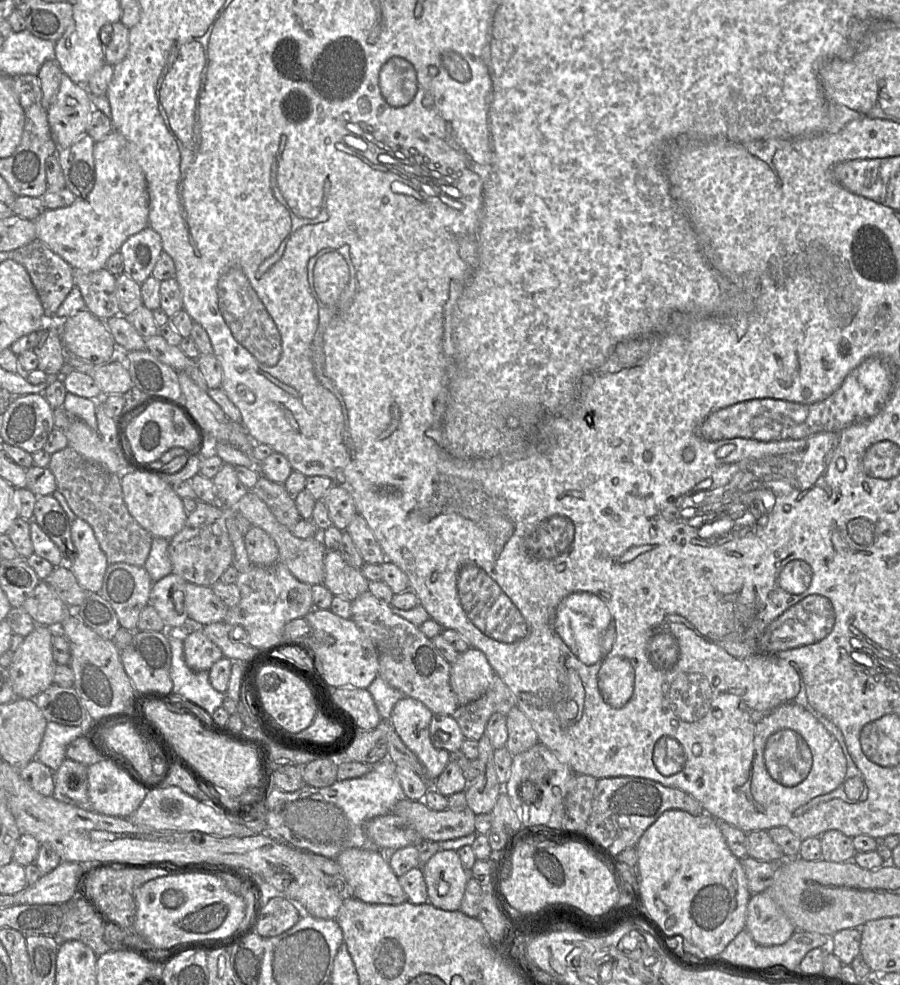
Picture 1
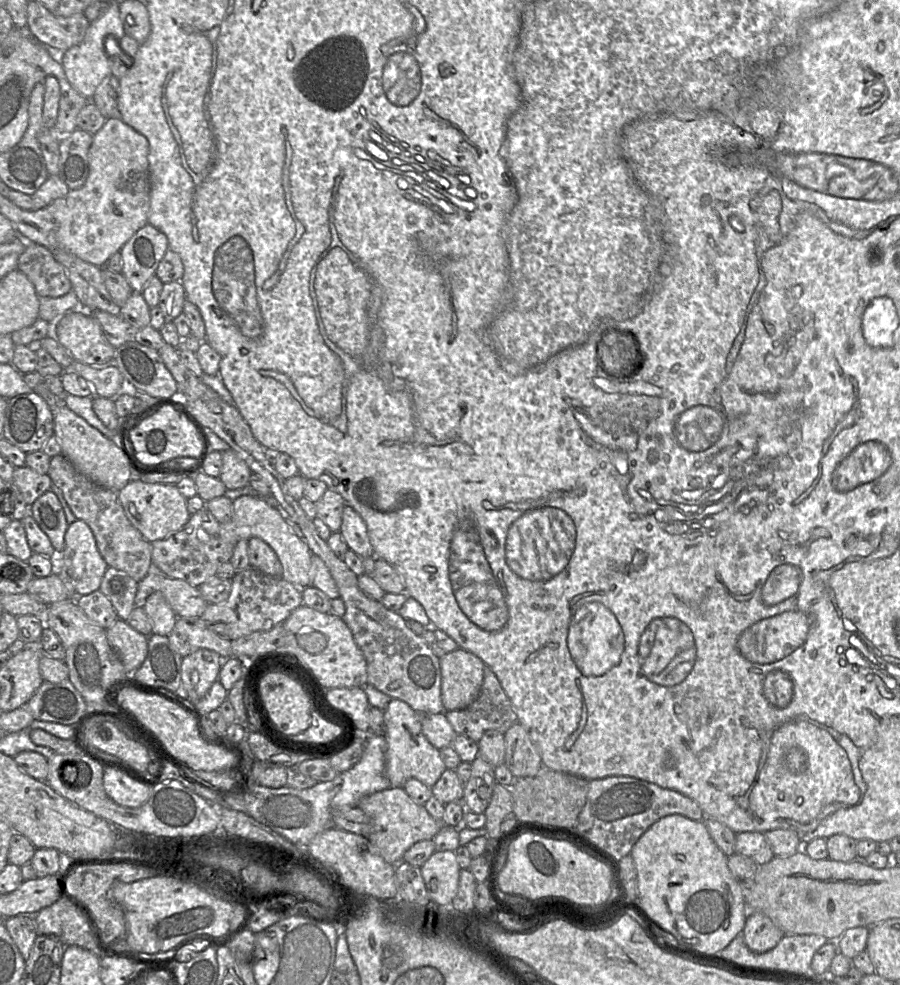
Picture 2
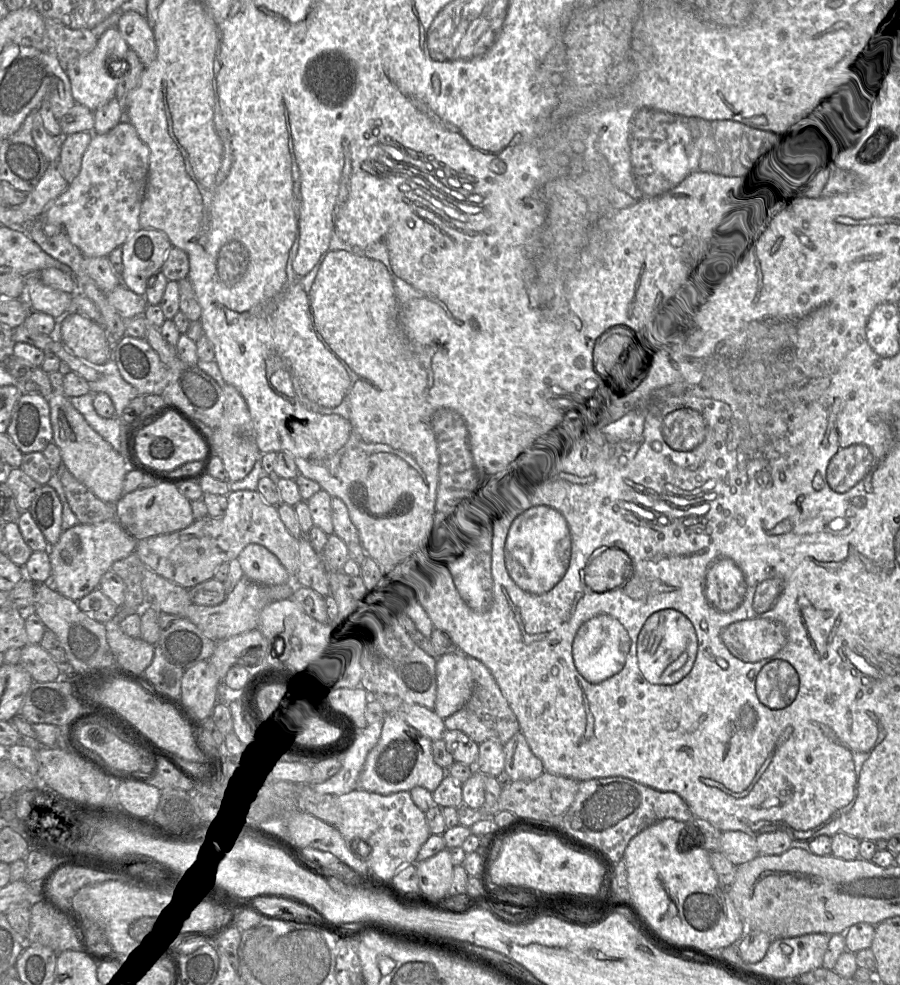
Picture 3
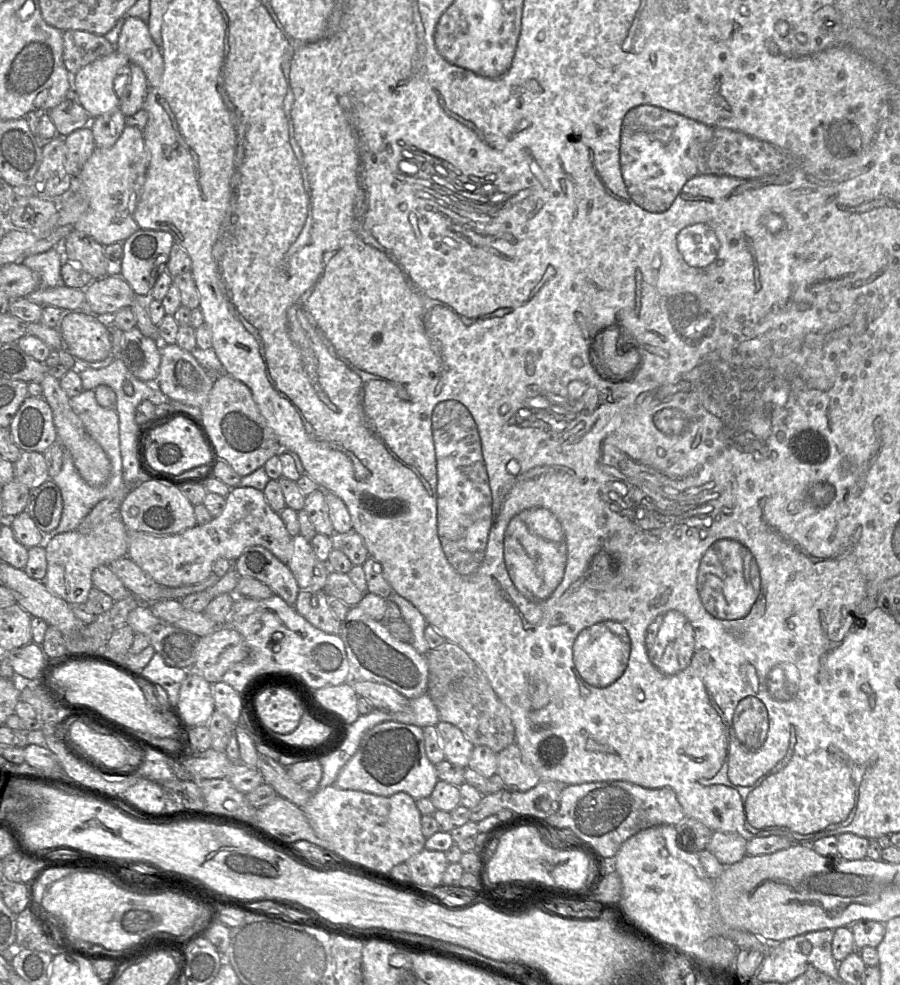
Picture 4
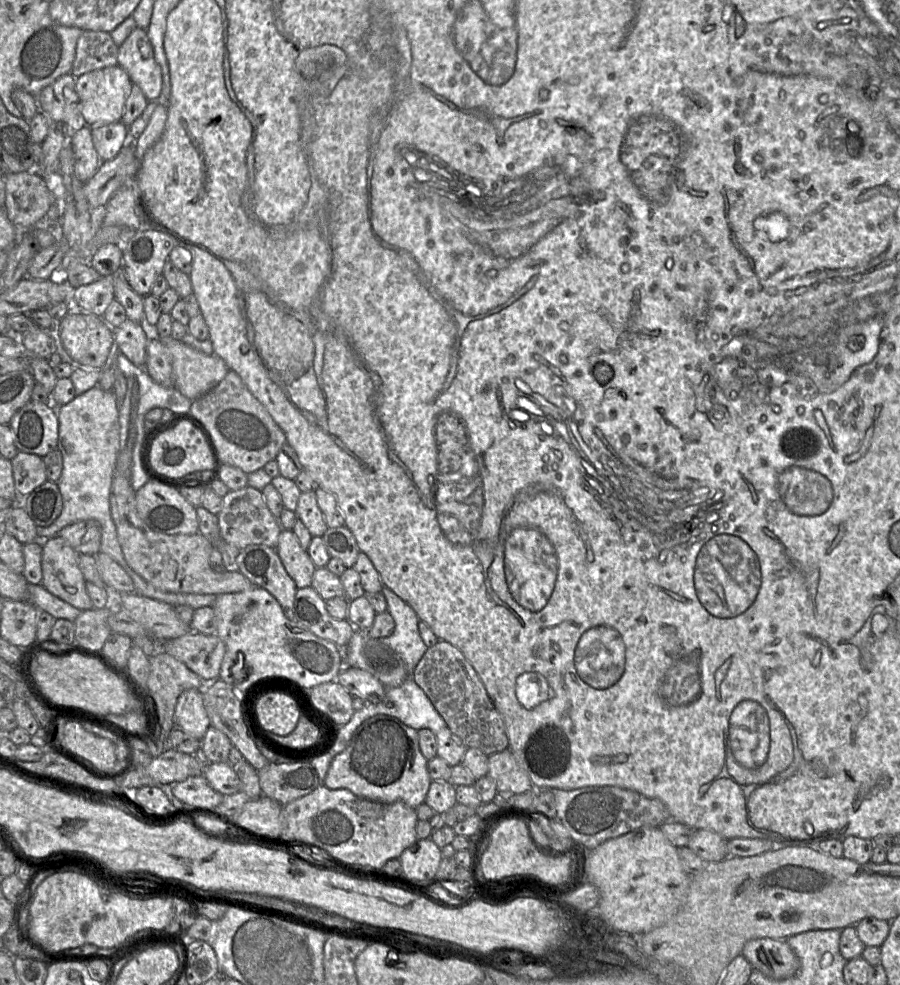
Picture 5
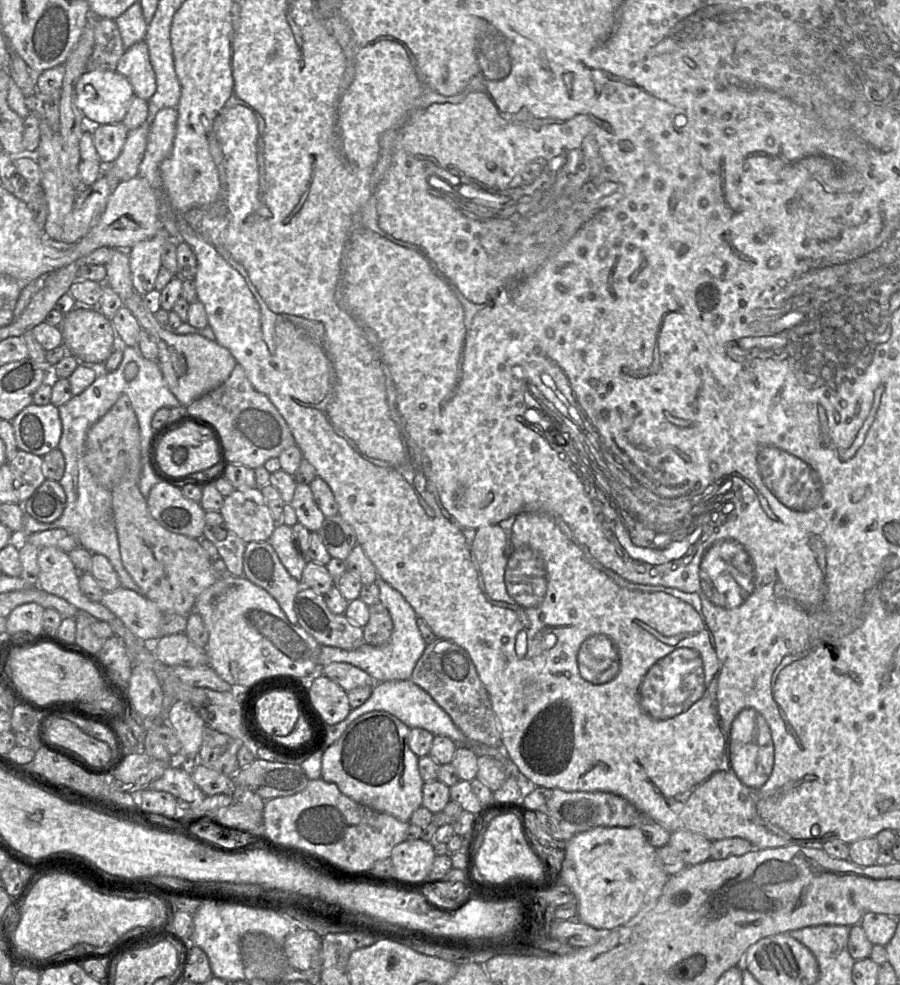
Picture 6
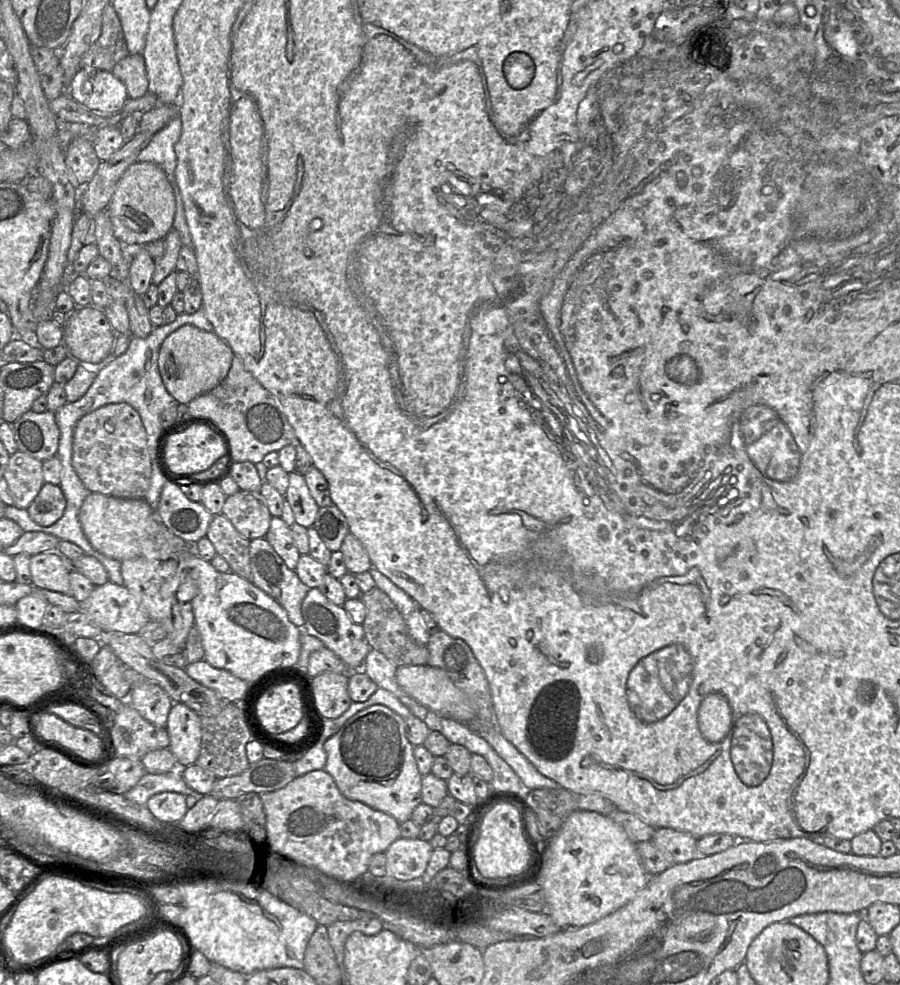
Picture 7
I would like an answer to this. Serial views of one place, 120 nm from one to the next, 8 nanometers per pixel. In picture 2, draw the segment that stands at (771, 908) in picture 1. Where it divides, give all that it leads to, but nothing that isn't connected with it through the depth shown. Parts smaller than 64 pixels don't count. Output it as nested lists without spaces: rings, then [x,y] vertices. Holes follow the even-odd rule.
[[[748,911],[743,928],[743,937],[747,947],[756,953],[773,949],[784,933],[773,921],[759,911]]]

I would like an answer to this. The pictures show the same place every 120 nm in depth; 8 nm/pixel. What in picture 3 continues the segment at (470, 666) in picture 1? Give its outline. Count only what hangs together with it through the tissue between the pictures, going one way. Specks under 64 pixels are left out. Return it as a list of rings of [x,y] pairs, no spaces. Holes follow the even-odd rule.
[[[459,650],[447,652],[436,659],[436,699],[434,711],[445,719],[457,712],[469,699],[474,687],[474,678],[466,661],[467,655]]]

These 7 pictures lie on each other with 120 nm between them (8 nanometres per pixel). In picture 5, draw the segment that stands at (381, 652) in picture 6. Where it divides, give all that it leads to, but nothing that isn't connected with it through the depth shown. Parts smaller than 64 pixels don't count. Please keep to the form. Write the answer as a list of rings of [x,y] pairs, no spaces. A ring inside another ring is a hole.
[[[383,586],[382,593],[386,598],[387,610],[394,618],[395,628],[390,636],[379,640],[398,653],[409,673],[412,673],[428,649],[420,636],[419,617],[408,603],[388,587]]]

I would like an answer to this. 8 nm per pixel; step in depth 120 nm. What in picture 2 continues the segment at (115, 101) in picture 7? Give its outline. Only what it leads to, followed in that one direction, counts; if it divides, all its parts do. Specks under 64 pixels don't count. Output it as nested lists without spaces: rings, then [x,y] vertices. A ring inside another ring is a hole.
[[[109,1],[106,10],[89,24],[82,42],[58,55],[70,85],[88,101],[91,101],[99,84],[107,76],[112,75],[109,67],[108,48],[112,48],[115,44],[119,50],[119,40],[124,35],[119,4],[116,1]]]

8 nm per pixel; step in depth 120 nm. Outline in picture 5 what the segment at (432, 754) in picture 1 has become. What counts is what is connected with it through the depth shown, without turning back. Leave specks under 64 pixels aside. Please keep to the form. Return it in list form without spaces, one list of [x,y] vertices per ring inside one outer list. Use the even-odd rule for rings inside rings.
[[[376,714],[365,719],[355,729],[346,747],[334,756],[323,784],[329,789],[348,789],[358,797],[372,801],[403,801],[416,808],[425,802],[432,782],[427,762],[419,747],[418,730],[396,717]]]

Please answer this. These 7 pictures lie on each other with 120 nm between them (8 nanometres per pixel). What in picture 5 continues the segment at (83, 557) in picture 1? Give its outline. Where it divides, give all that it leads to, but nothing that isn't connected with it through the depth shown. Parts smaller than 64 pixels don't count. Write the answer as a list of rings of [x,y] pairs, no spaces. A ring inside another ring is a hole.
[[[61,537],[42,542],[42,585],[53,595],[84,611],[94,609],[79,567],[80,554]]]

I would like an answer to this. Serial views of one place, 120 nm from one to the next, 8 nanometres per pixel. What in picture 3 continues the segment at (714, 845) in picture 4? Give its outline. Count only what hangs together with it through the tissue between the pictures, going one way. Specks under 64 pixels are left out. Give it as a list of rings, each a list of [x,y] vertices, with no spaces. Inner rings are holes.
[[[737,830],[722,832],[719,851],[736,866],[759,855],[756,838]]]

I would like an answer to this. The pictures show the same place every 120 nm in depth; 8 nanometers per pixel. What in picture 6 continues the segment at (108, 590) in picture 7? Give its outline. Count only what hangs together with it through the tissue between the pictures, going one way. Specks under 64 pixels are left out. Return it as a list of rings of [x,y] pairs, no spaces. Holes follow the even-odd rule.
[[[120,586],[105,592],[100,603],[144,642],[155,642],[161,637],[160,622],[164,613],[141,593]]]

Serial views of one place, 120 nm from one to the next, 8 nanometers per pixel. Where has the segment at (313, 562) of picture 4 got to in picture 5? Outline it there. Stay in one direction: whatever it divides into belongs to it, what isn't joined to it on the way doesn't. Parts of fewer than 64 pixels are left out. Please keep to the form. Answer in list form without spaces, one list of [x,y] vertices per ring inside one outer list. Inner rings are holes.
[[[282,529],[276,552],[298,588],[311,586],[316,566],[292,530]]]

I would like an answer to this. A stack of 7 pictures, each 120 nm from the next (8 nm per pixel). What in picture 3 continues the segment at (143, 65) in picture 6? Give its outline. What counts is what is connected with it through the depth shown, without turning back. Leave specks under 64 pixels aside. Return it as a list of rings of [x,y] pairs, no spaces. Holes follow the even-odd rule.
[[[135,11],[125,12],[120,17],[117,28],[145,66],[156,59],[154,33],[144,16]]]

